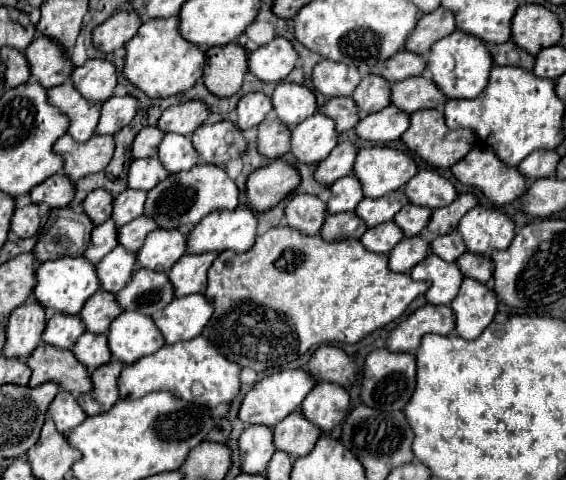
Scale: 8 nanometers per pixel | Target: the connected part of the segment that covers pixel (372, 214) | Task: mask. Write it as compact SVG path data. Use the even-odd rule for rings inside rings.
M396 190L392 194L386 194L384 198L376 198L376 200L364 198L356 206L354 214L358 218L362 218L368 228L378 226L382 222L390 222L394 218L394 214L402 208L402 196L404 196L404 192L402 190Z

